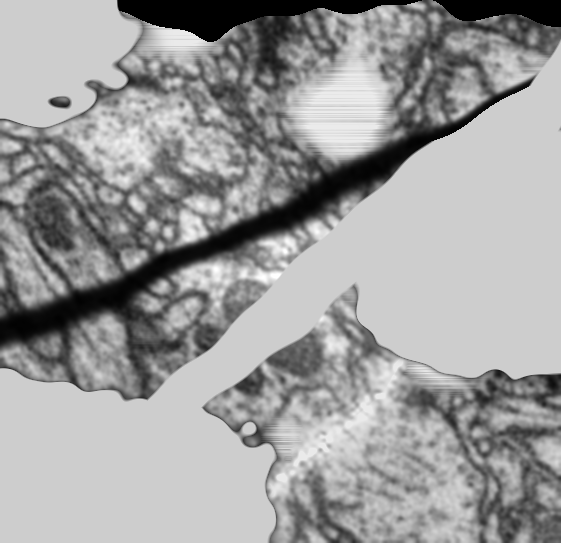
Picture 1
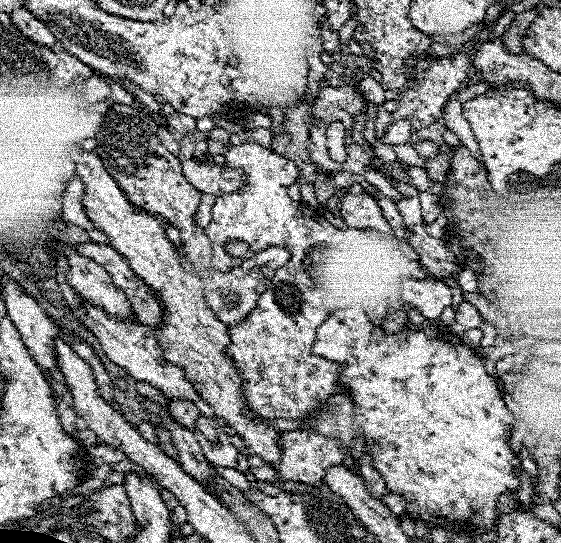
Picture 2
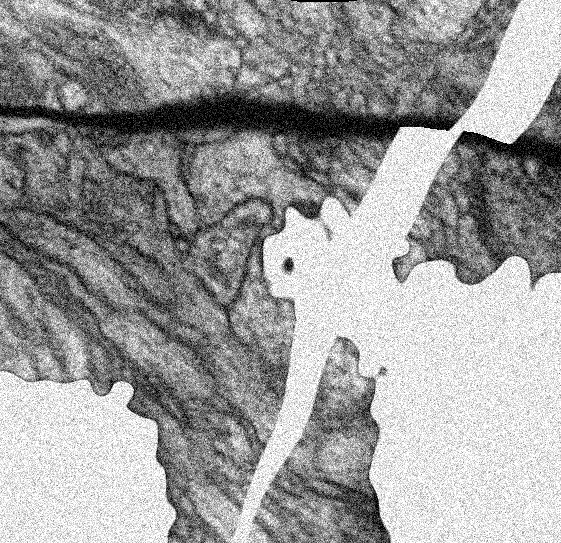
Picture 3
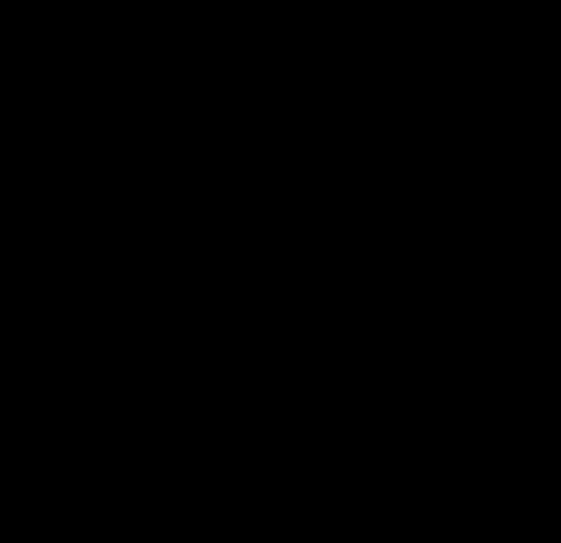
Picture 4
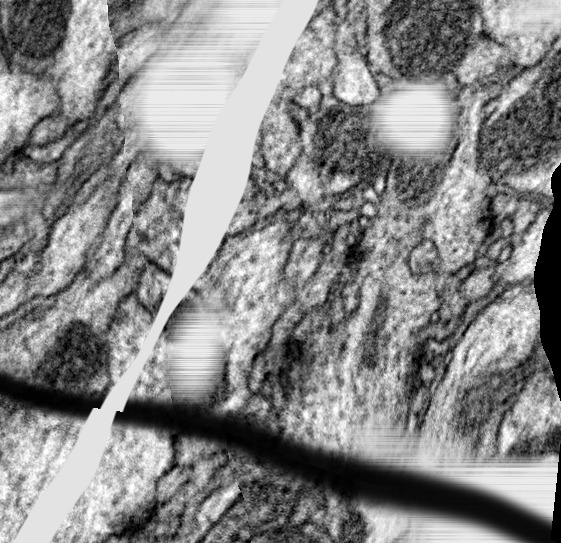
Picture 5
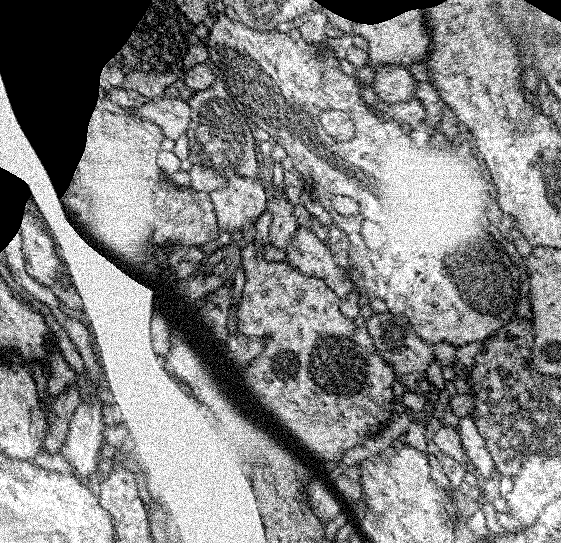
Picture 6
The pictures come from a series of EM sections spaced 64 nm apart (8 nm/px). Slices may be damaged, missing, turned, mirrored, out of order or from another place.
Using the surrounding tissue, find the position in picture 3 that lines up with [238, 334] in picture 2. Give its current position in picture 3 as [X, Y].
[234, 310]

